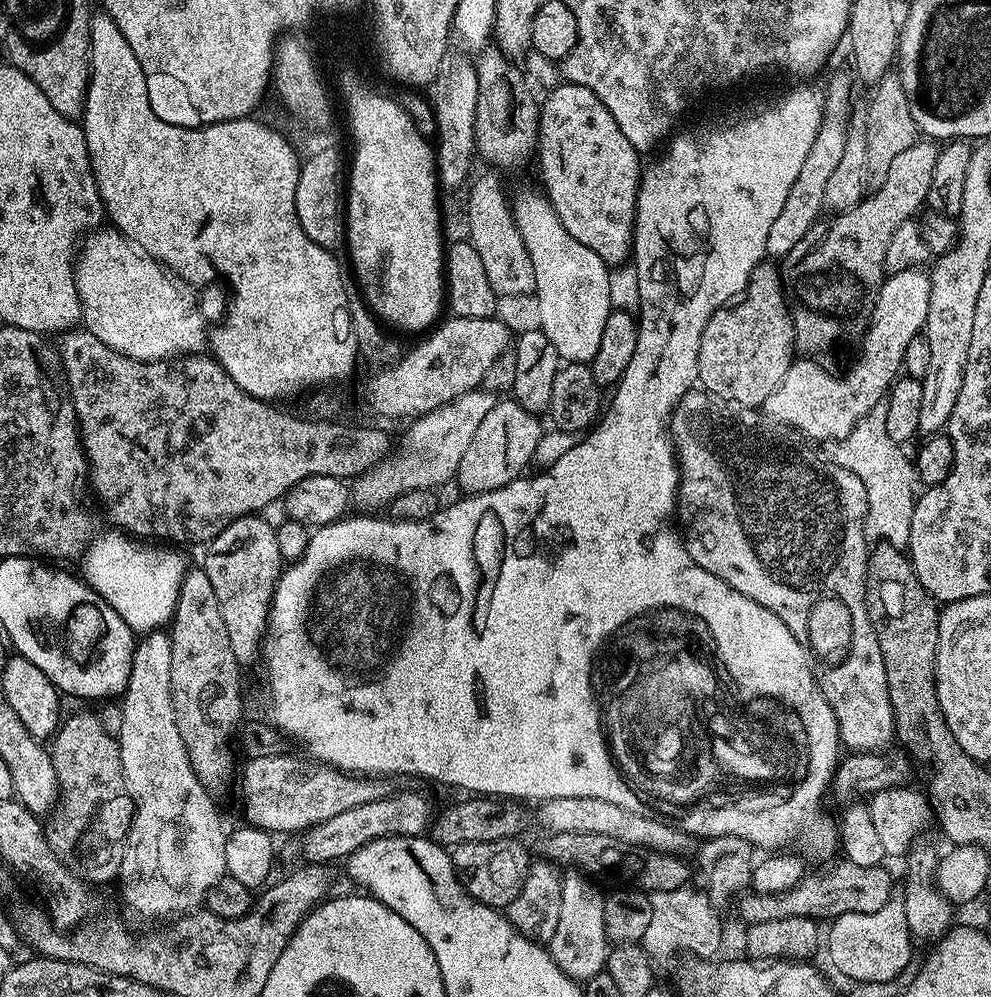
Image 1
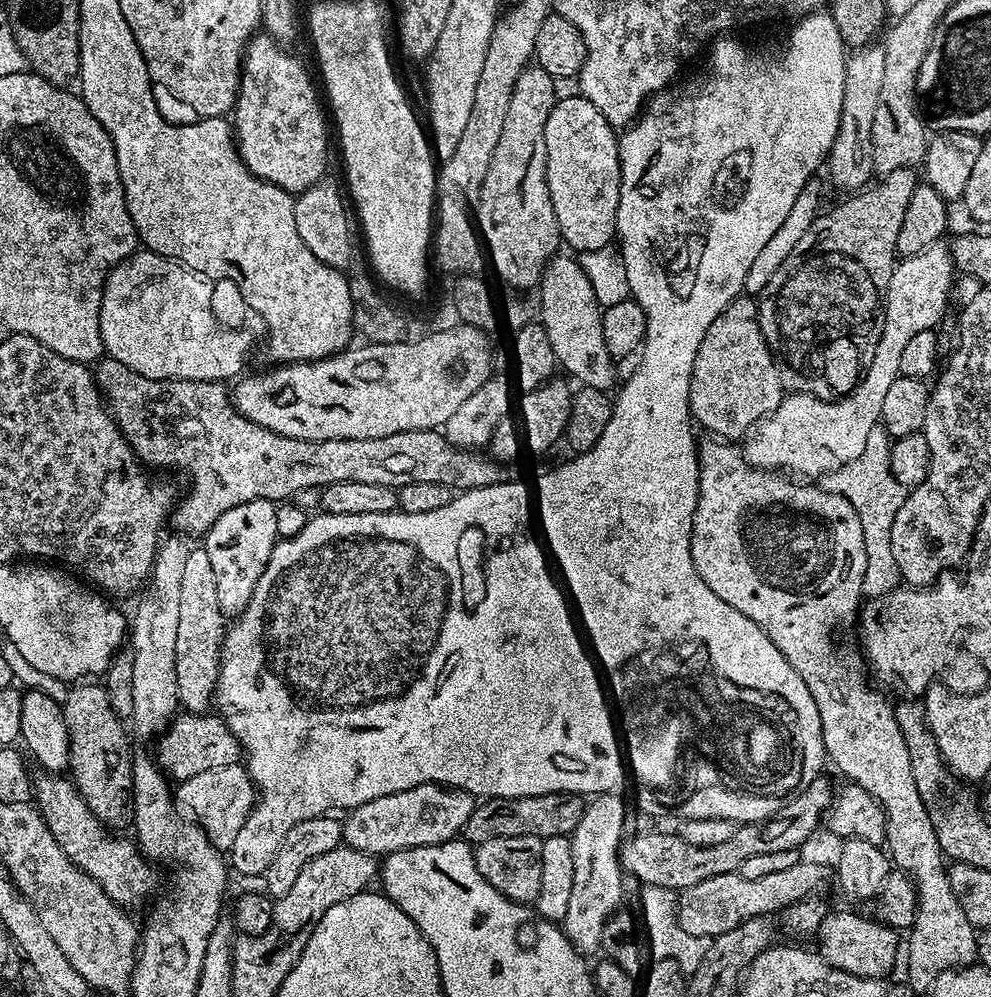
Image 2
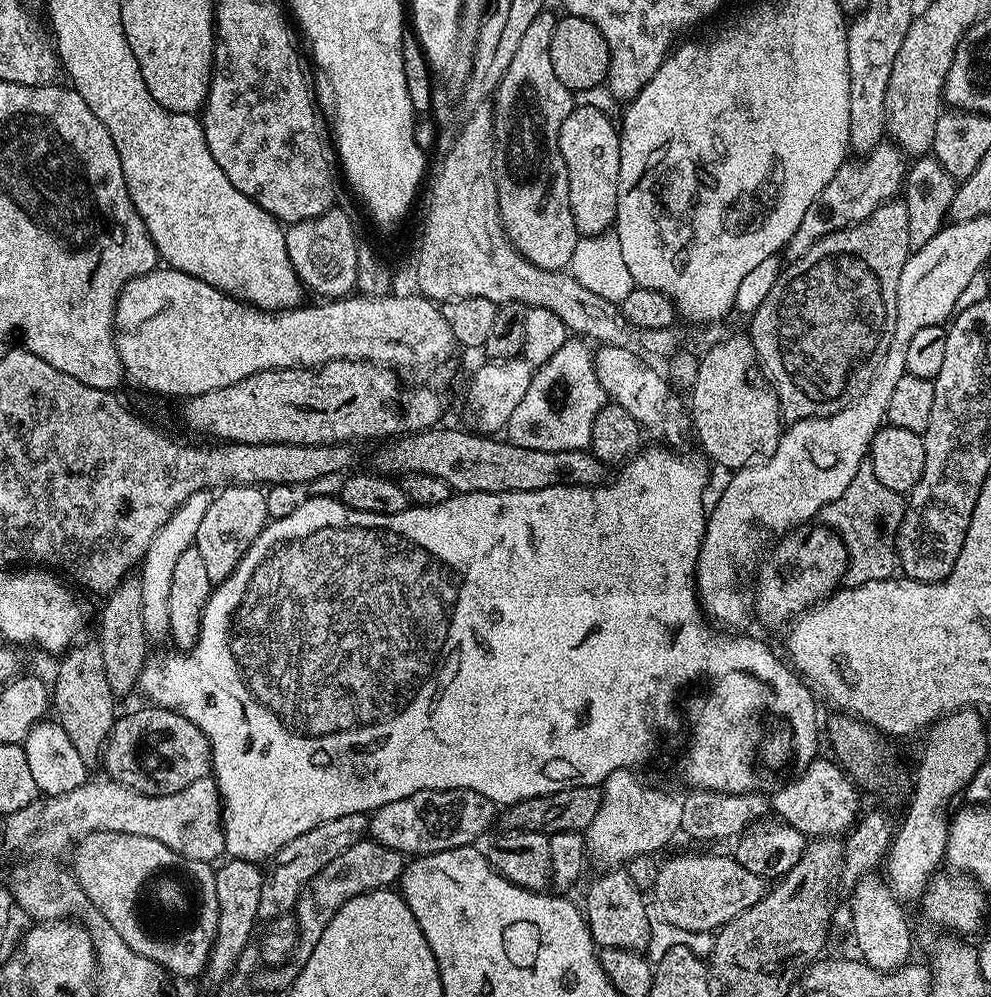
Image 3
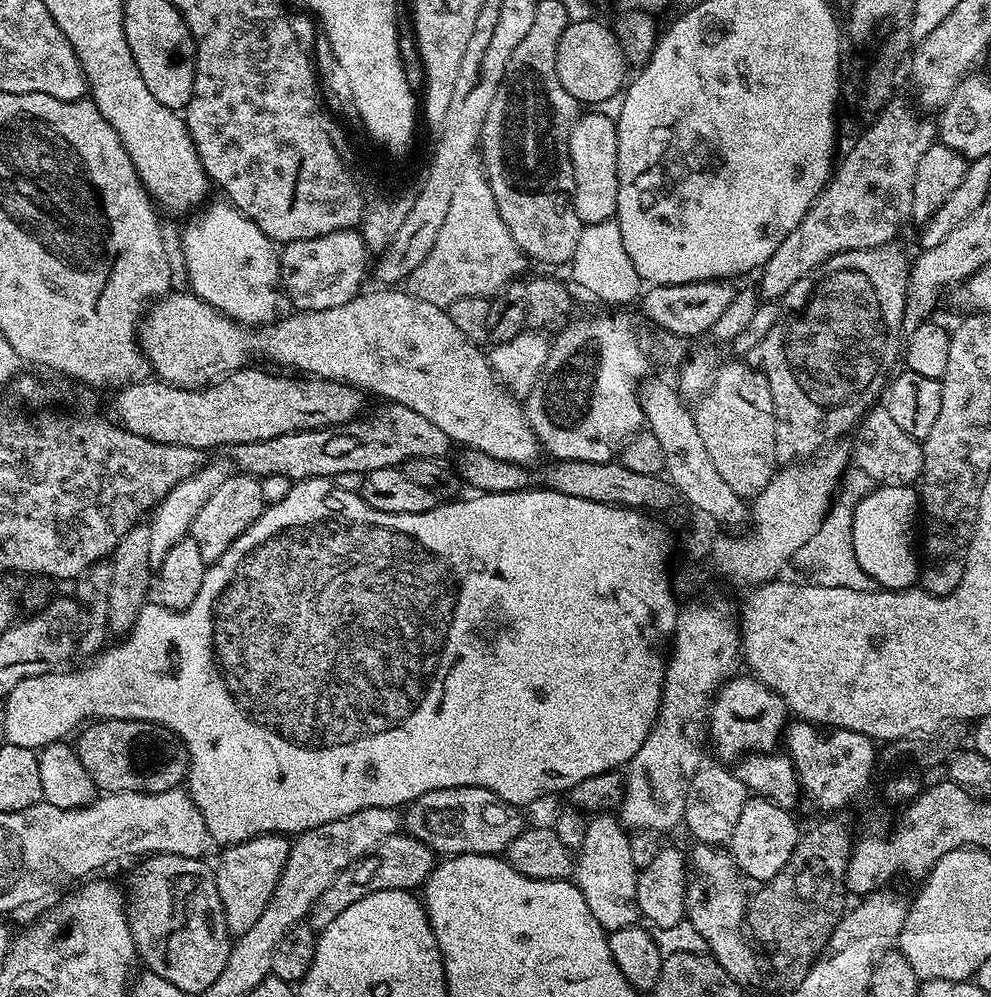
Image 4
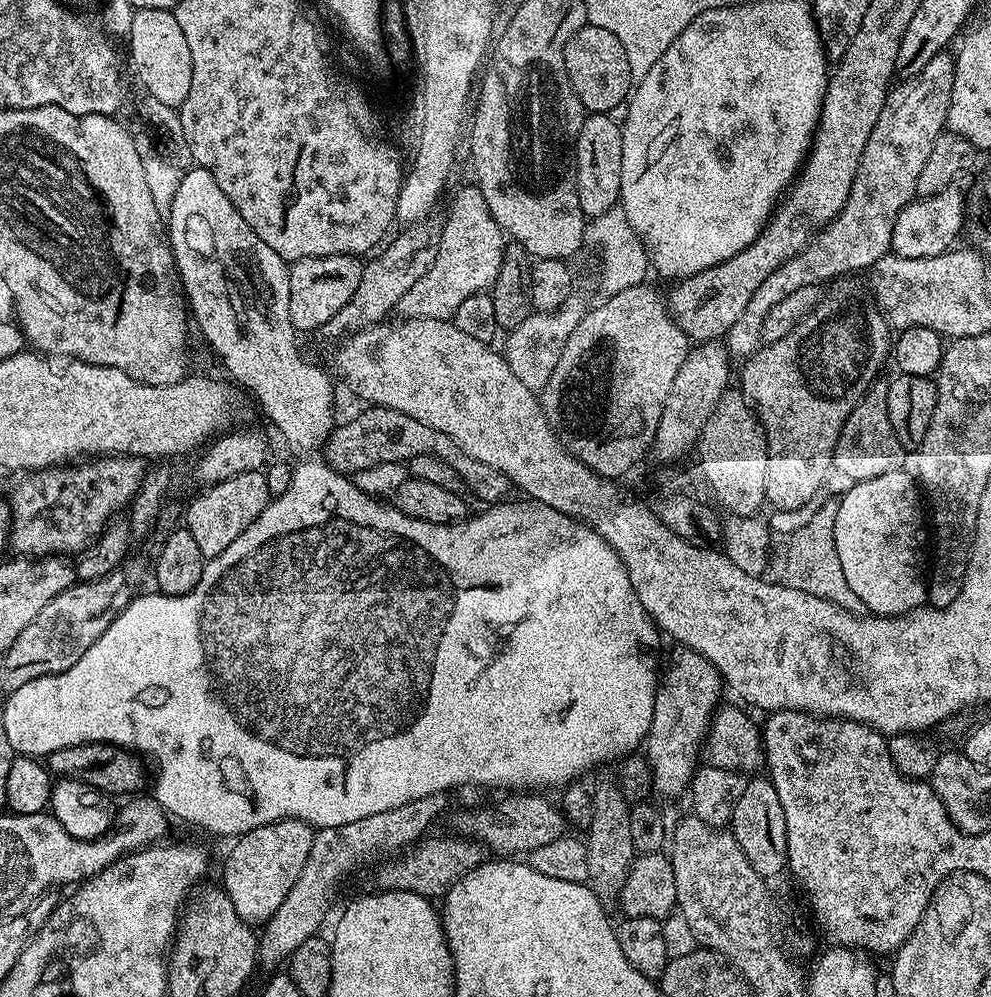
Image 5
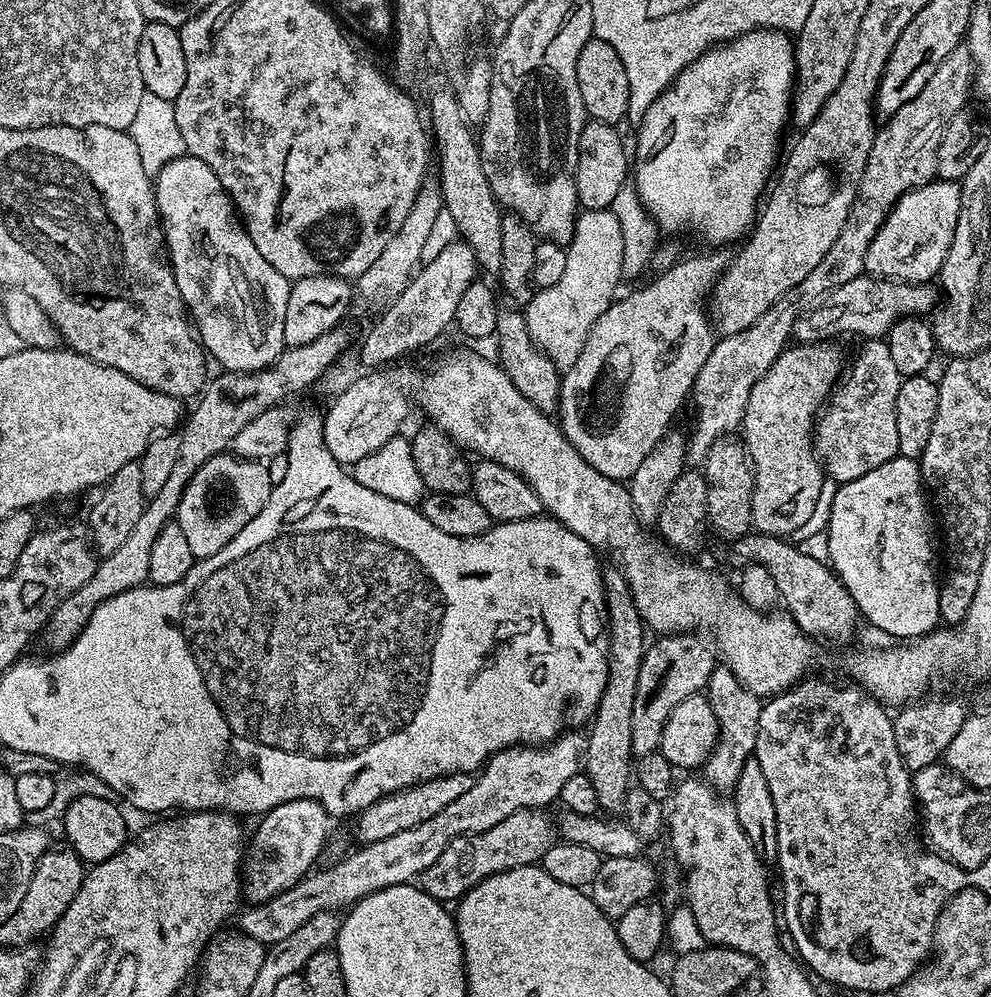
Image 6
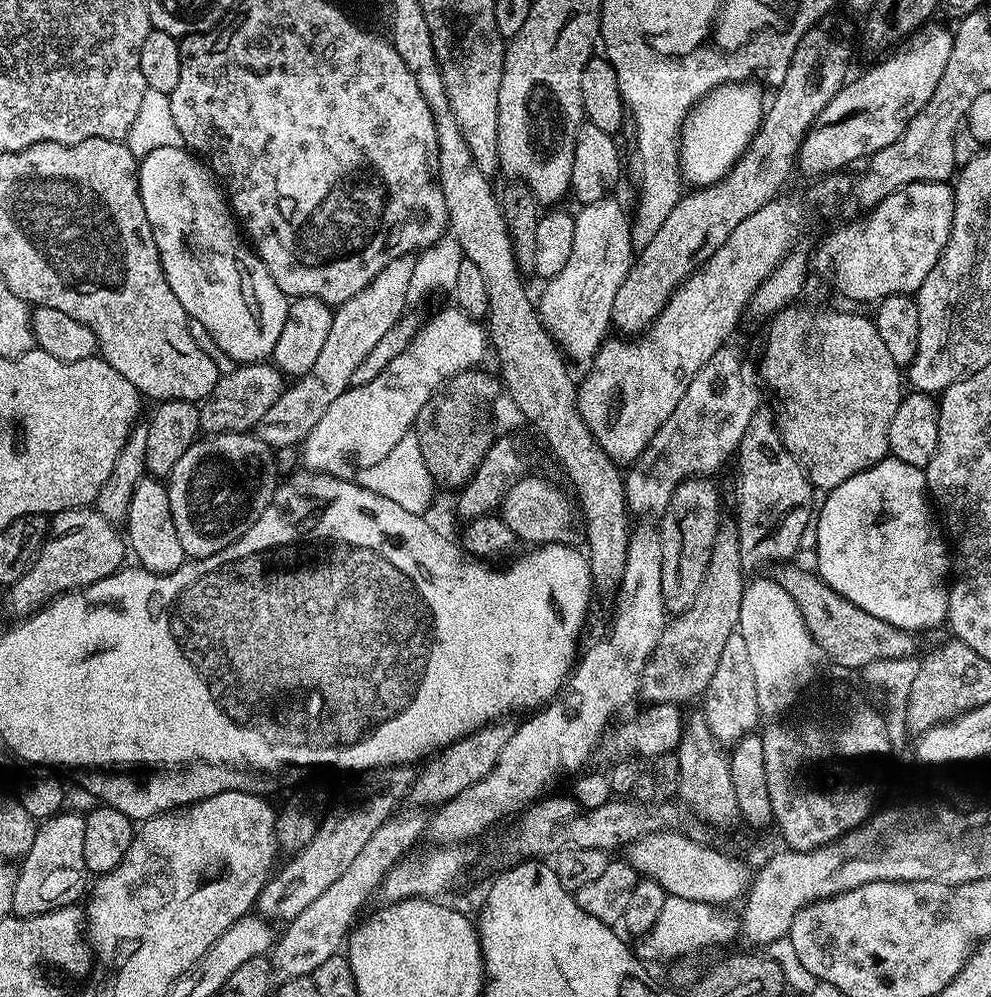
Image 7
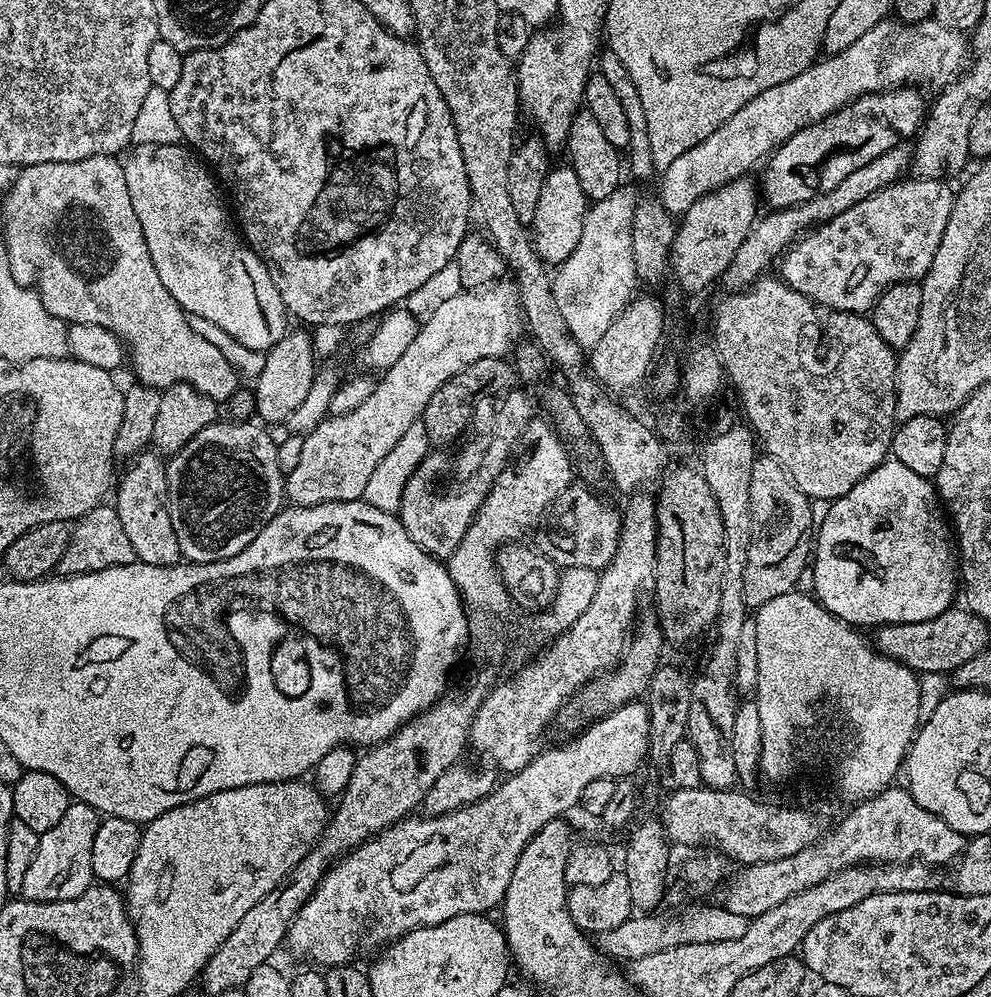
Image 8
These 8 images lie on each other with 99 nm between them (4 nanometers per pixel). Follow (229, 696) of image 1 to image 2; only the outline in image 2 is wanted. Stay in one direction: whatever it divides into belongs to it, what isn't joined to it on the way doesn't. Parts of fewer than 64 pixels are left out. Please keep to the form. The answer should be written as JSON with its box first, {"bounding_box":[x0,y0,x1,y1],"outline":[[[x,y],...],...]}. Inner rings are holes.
{"bounding_box":[174,547,226,714],"outline":[[[193,547],[183,563],[178,589],[178,638],[174,641],[174,670],[181,709],[199,714],[209,711],[216,694],[225,631],[226,617],[218,606],[218,594],[214,594],[214,574],[210,571],[210,560],[206,558],[203,547]]]}

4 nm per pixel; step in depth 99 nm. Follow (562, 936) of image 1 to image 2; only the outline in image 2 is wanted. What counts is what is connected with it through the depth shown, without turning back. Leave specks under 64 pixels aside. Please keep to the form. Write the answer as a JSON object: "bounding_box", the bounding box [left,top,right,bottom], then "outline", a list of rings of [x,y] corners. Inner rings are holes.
{"bounding_box":[562,794,628,954],"outline":[[[600,794],[593,800],[596,801],[593,804],[591,801],[585,807],[582,818],[570,837],[572,841],[572,885],[568,891],[566,914],[562,921],[565,938],[581,954],[589,954],[588,952],[594,950],[596,952],[600,948],[604,923],[621,907],[619,906],[620,895],[624,892],[625,880],[620,866],[620,846],[626,839],[624,823],[628,820],[628,812],[624,809],[625,801],[616,794]]]}

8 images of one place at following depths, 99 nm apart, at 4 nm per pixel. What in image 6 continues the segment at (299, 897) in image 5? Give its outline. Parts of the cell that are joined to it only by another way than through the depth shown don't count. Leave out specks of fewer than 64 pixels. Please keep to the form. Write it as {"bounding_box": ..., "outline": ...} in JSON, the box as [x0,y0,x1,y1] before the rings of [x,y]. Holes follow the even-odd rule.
{"bounding_box":[355,772,473,844],"outline":[[[451,772],[449,776],[439,776],[433,780],[427,780],[421,784],[415,784],[404,788],[401,792],[393,792],[390,796],[384,796],[378,802],[374,802],[369,808],[363,808],[355,817],[356,836],[360,844],[370,842],[382,842],[398,834],[401,830],[410,830],[413,826],[422,826],[422,822],[434,818],[450,802],[454,802],[466,790],[470,790],[473,777],[466,772]]]}

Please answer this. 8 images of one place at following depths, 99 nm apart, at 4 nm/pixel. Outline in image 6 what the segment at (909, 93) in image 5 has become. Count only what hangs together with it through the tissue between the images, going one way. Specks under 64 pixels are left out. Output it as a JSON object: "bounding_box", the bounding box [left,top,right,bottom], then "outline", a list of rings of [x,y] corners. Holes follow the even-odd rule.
{"bounding_box":[687,42,974,465],"outline":[[[961,42],[934,70],[934,78],[926,82],[922,94],[912,98],[894,115],[887,119],[888,124],[877,131],[874,146],[870,146],[870,158],[866,158],[866,170],[862,174],[862,182],[858,186],[858,194],[854,198],[854,206],[846,218],[846,226],[842,226],[842,234],[834,241],[834,246],[826,250],[826,258],[798,282],[774,306],[754,322],[754,326],[746,326],[738,334],[720,336],[716,345],[710,350],[710,358],[698,370],[698,378],[692,383],[690,404],[696,407],[696,421],[692,424],[692,437],[687,437],[688,460],[693,465],[703,465],[708,451],[719,440],[731,437],[732,432],[741,427],[746,414],[746,406],[750,402],[750,390],[754,390],[754,382],[758,382],[774,366],[793,335],[795,320],[822,299],[828,291],[845,285],[851,279],[858,278],[864,272],[866,250],[870,250],[870,242],[874,242],[874,234],[886,222],[890,210],[906,193],[937,179],[938,148],[950,118],[954,114],[965,111],[964,104],[974,92],[974,69],[972,55],[967,43]]]}

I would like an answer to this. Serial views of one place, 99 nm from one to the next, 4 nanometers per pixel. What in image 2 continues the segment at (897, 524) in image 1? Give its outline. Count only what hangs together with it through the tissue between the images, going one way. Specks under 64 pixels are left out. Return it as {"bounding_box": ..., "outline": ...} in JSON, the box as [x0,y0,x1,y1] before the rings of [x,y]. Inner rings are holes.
{"bounding_box":[830,424,906,598],"outline":[[[876,424],[874,430],[870,430],[870,438],[866,438],[866,450],[862,450],[862,454],[858,454],[854,462],[830,476],[831,491],[847,497],[858,510],[858,518],[862,518],[862,538],[866,538],[865,576],[868,578],[862,578],[862,590],[868,598],[879,598],[887,592],[895,592],[902,584],[898,562],[894,562],[894,546],[890,546],[890,530],[894,526],[898,510],[902,510],[906,490],[890,470],[891,449],[888,431],[883,424]]]}

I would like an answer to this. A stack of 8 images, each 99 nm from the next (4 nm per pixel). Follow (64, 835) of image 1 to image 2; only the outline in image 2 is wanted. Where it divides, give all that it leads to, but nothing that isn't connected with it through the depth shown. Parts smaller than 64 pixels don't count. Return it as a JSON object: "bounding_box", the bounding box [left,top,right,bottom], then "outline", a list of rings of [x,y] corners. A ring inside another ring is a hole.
{"bounding_box":[62,682,130,818],"outline":[[[76,682],[68,689],[68,697],[62,705],[64,721],[68,731],[68,768],[75,788],[87,801],[92,813],[100,818],[120,816],[126,808],[126,793],[130,788],[130,764],[124,761],[124,728],[121,717],[117,716],[108,702],[108,688],[100,682]]]}

